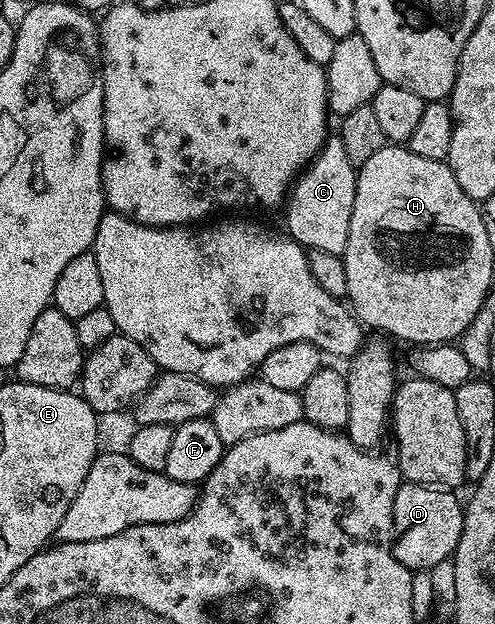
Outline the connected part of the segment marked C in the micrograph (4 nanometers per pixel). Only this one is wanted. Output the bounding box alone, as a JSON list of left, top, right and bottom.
[284,137,357,255]

